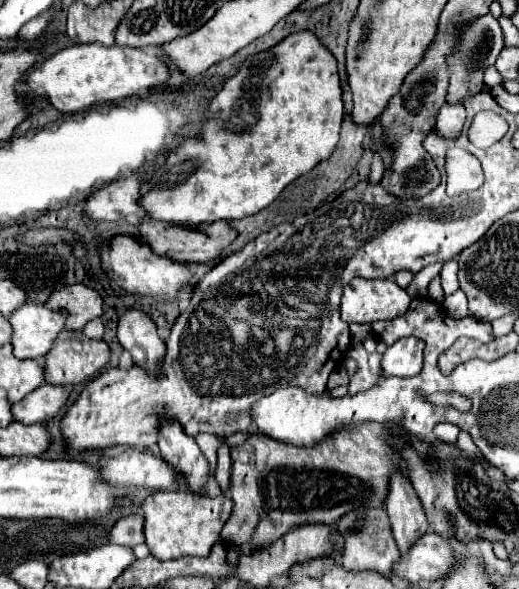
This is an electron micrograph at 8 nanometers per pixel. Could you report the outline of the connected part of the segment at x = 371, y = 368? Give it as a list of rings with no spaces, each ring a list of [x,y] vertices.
[[[353,343],[353,347],[349,349],[349,357],[355,359],[357,363],[357,371],[349,381],[349,393],[359,393],[365,391],[369,387],[373,387],[373,383],[377,383],[377,379],[381,377],[381,355],[379,353],[367,353],[361,343]]]

